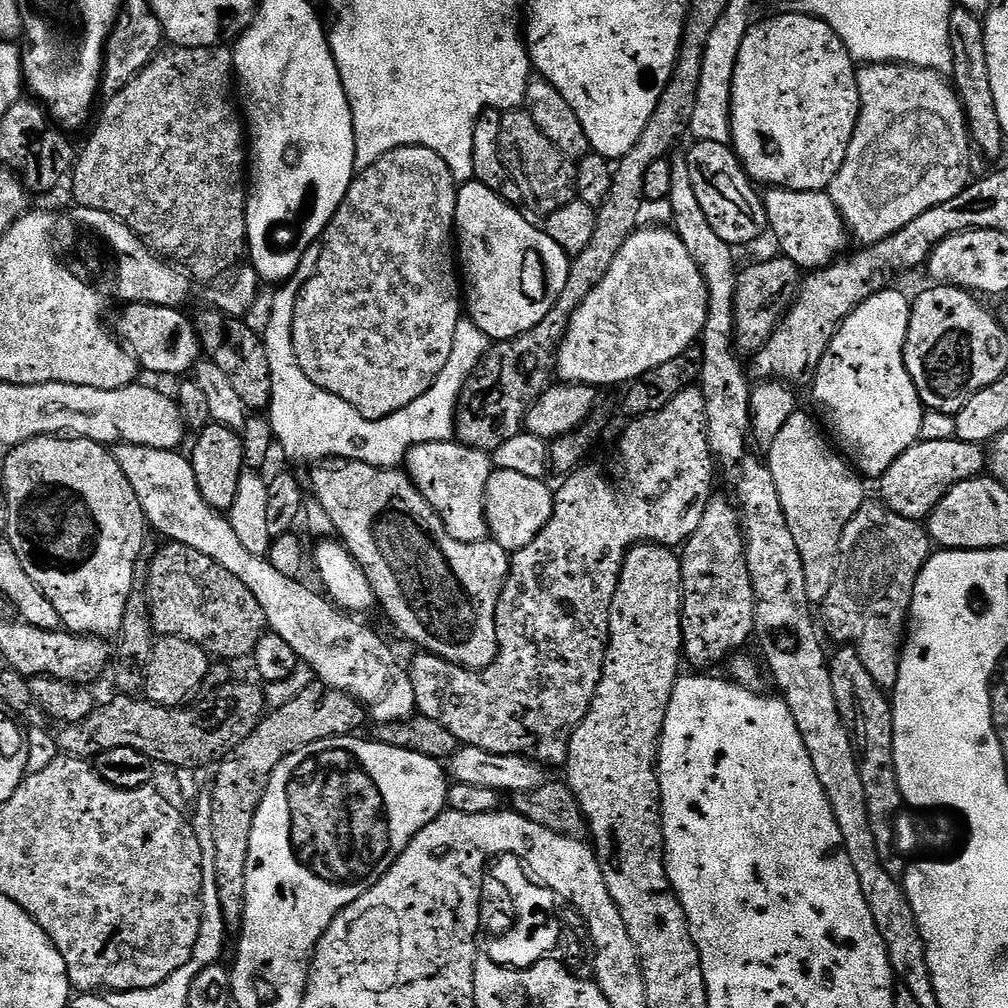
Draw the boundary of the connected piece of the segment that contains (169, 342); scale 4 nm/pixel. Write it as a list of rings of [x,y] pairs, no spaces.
[[[153,304],[123,305],[120,317],[114,323],[114,332],[133,356],[141,369],[157,372],[160,376],[183,377],[195,369],[202,356],[200,336],[193,317],[180,308],[167,308]]]

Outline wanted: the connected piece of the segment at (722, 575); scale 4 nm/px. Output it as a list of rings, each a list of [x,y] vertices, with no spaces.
[[[716,494],[709,500],[698,530],[694,530],[694,534],[683,545],[680,556],[680,582],[684,598],[680,618],[684,631],[682,656],[687,663],[689,660],[696,670],[708,670],[711,669],[708,668],[711,664],[716,664],[719,660],[727,661],[733,653],[743,649],[740,647],[747,640],[753,639],[756,627],[756,599],[744,557],[744,529],[740,526],[740,514],[735,503],[725,496]]]

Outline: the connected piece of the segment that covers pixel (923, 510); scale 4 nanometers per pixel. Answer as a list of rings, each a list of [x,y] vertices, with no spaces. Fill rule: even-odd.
[[[958,439],[950,440],[920,440],[914,446],[910,446],[898,459],[890,466],[890,470],[886,470],[886,474],[879,477],[880,484],[879,499],[890,510],[894,510],[894,514],[898,514],[902,518],[910,518],[917,522],[927,521],[928,515],[934,510],[934,506],[938,504],[946,493],[958,482],[968,480],[972,476],[981,475],[986,468],[986,452],[979,444],[971,444],[970,442],[962,442]]]

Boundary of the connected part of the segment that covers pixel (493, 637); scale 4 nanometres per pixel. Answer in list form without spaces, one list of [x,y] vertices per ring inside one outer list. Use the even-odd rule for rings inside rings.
[[[330,460],[319,461],[315,465],[316,468],[312,472],[312,492],[315,503],[320,504],[330,518],[335,535],[339,537],[350,555],[358,562],[358,566],[362,566],[362,570],[366,574],[366,578],[370,582],[370,586],[376,595],[377,605],[386,615],[392,619],[392,624],[405,636],[408,640],[413,640],[425,652],[433,652],[434,655],[448,660],[452,664],[457,664],[463,668],[485,668],[494,662],[494,658],[498,654],[500,647],[498,646],[498,634],[496,633],[496,611],[498,610],[498,602],[500,595],[504,589],[504,583],[508,577],[508,566],[510,563],[510,554],[502,546],[498,546],[498,542],[494,539],[486,539],[482,542],[458,542],[458,538],[450,538],[450,534],[446,534],[446,526],[442,526],[442,518],[434,510],[434,506],[430,506],[430,502],[426,502],[426,498],[422,496],[416,489],[416,483],[408,477],[407,471],[395,468],[375,468],[366,462],[358,462],[357,460]]]

